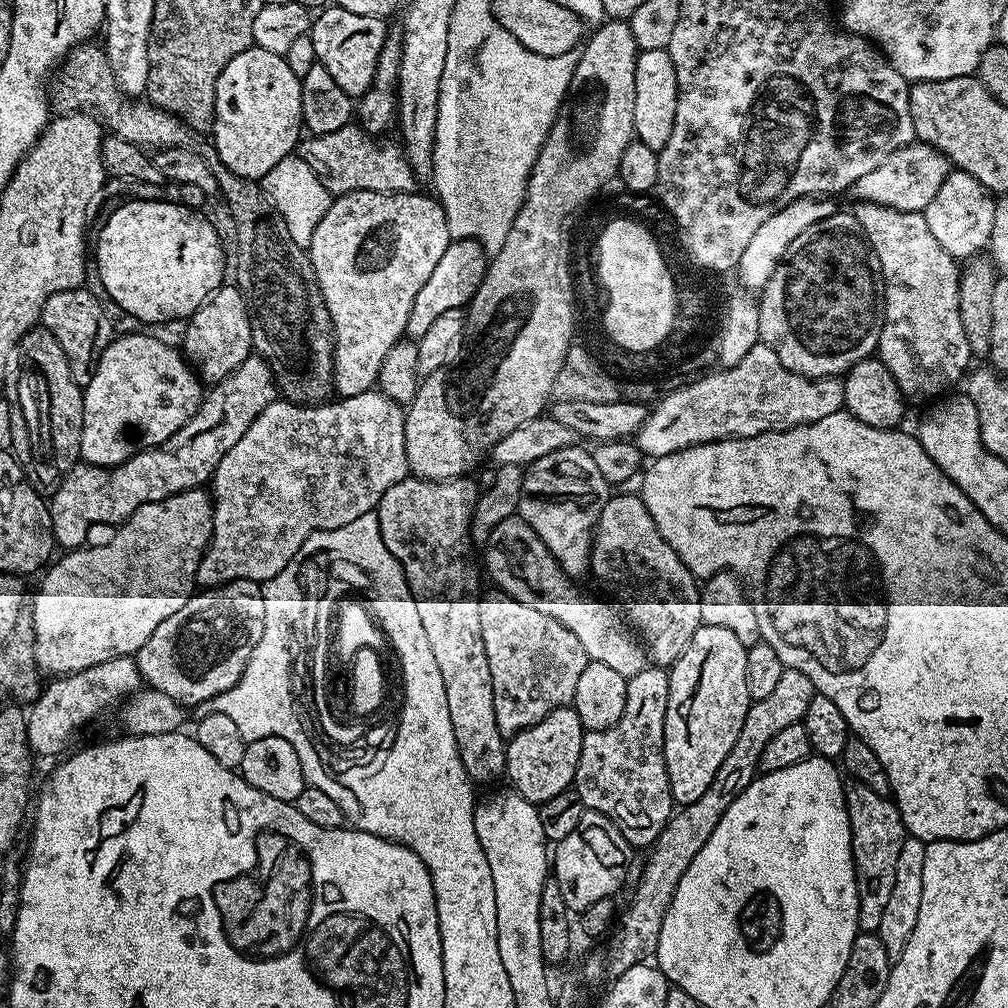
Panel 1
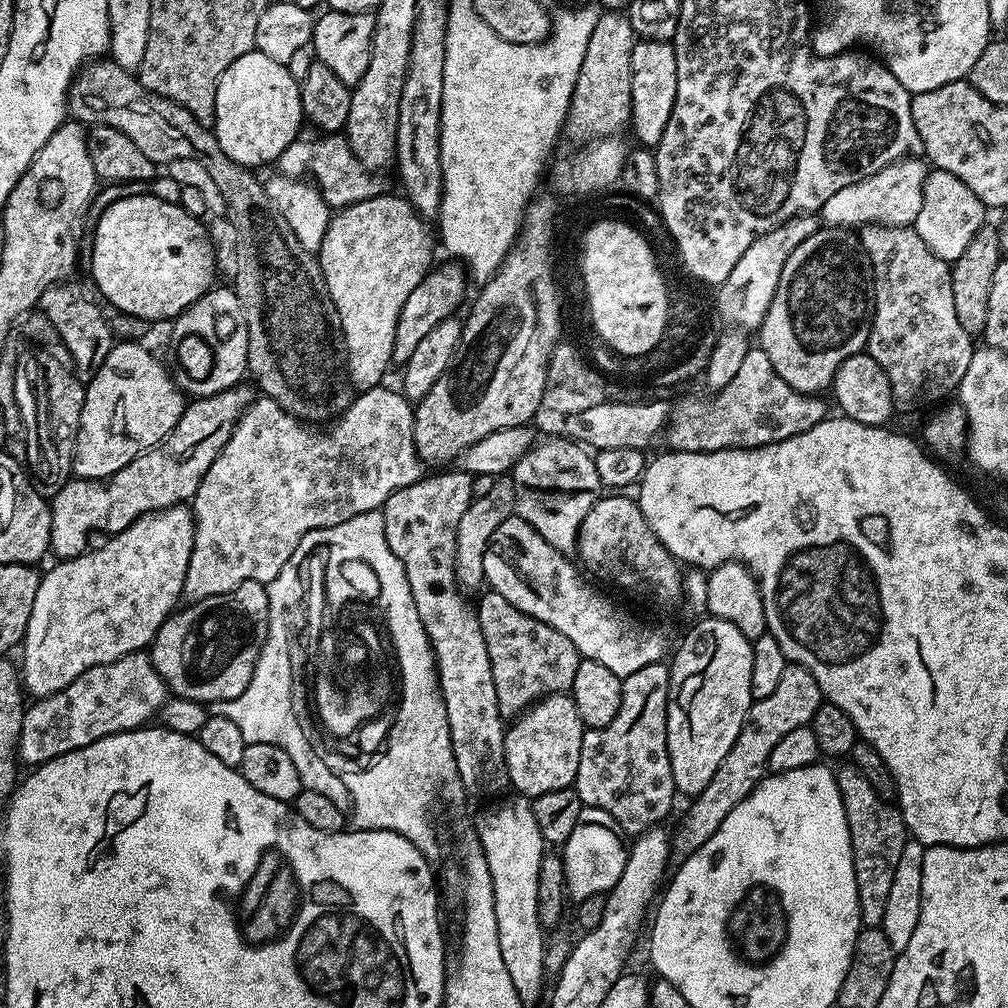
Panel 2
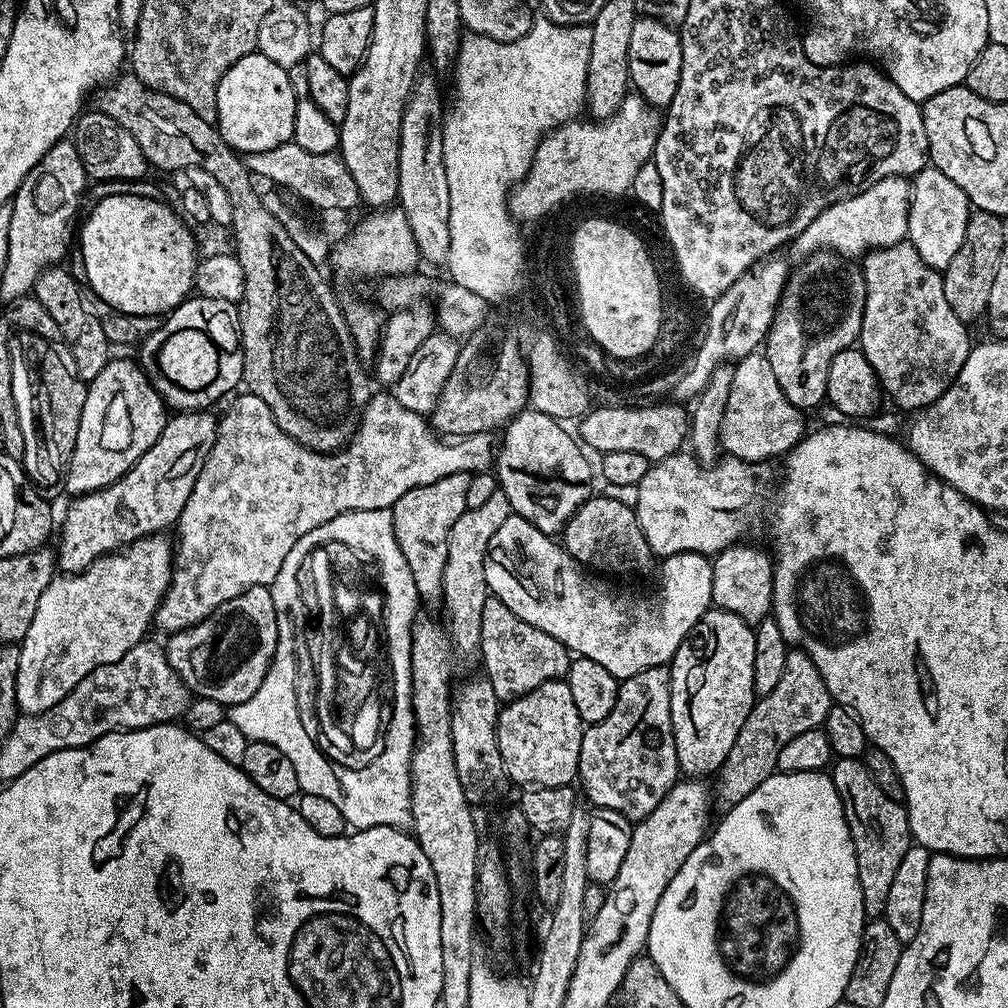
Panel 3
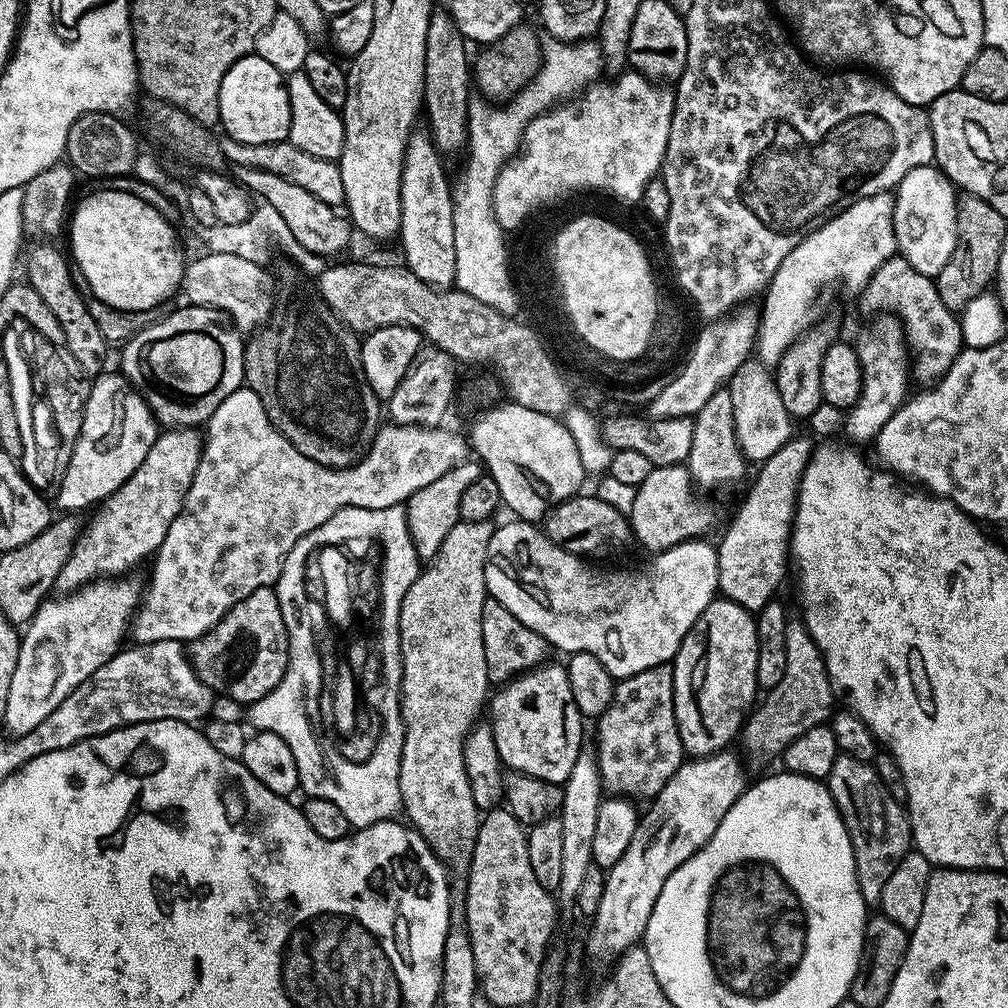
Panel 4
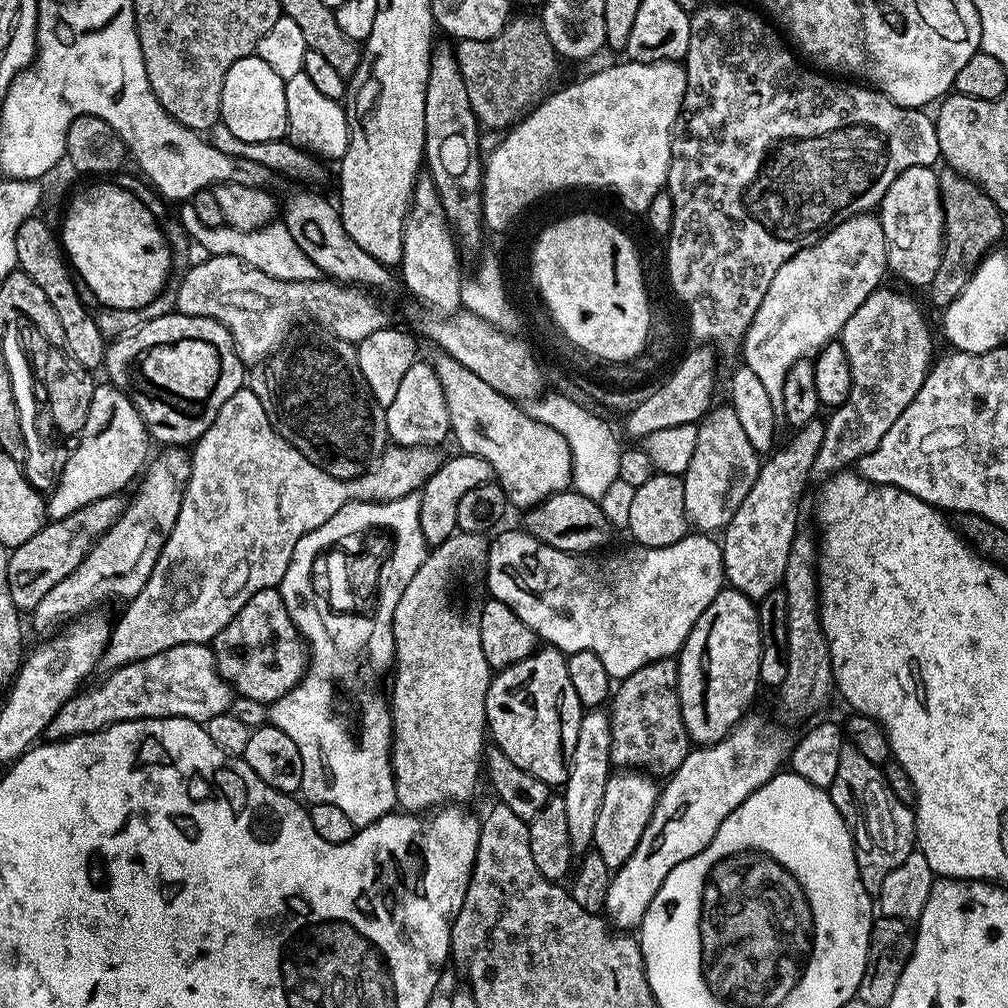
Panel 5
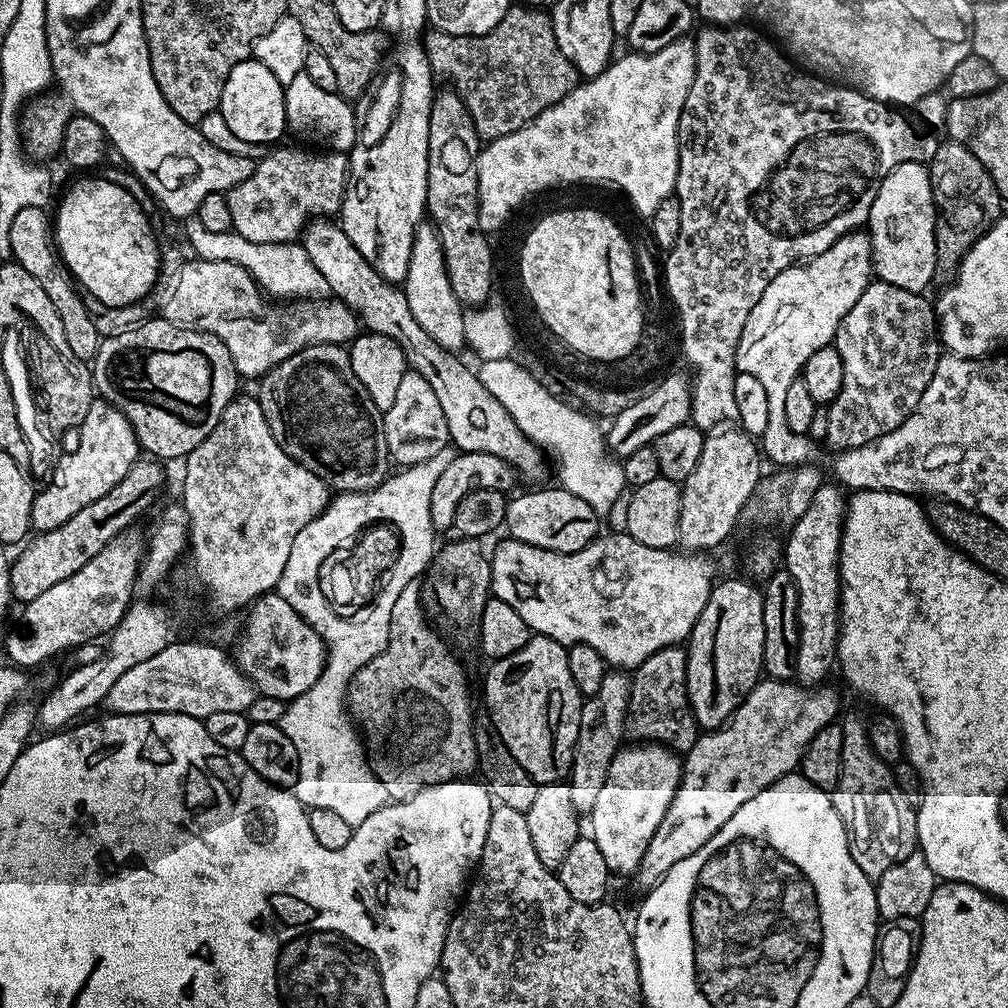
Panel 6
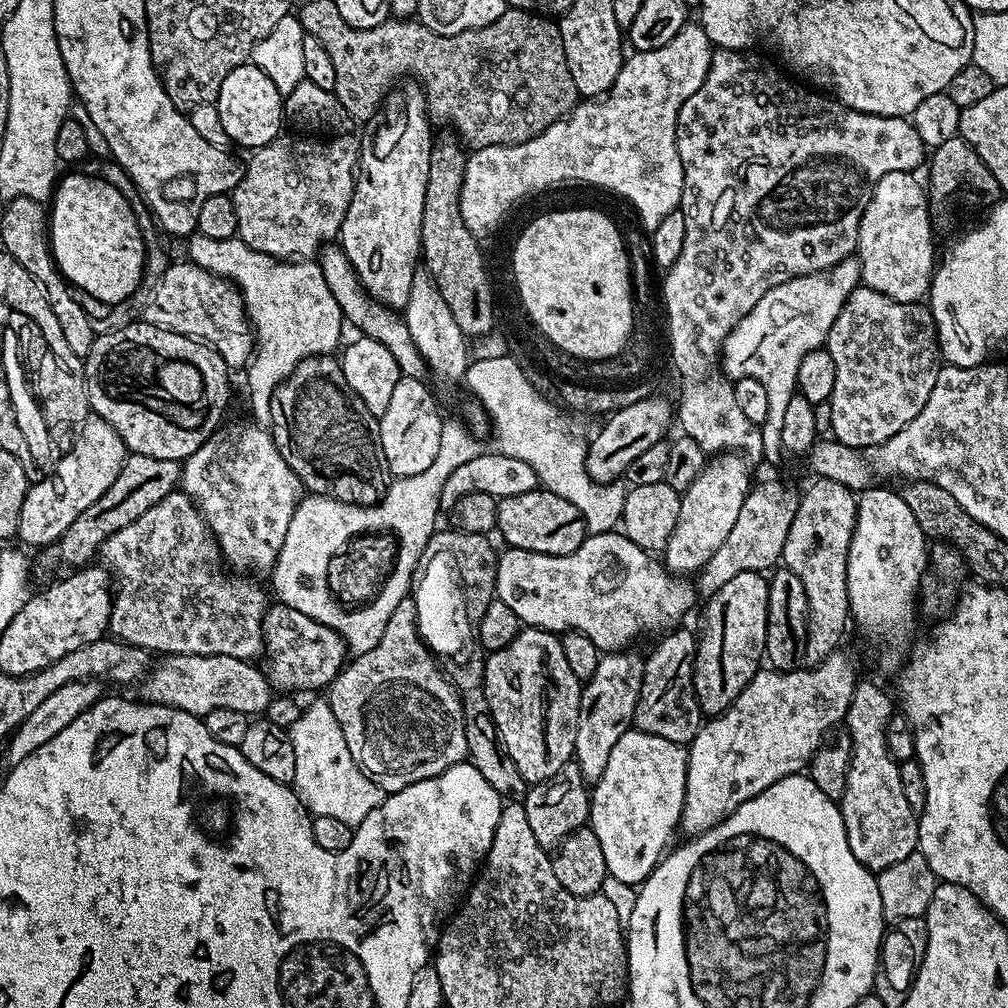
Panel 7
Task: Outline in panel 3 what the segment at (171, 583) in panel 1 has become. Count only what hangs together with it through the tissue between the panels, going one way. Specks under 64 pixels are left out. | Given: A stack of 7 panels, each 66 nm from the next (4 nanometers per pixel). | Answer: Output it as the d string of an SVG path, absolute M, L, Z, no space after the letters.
M164 534L143 536L119 552L98 558L86 570L57 575L50 586L42 590L38 610L34 610L34 622L30 622L30 630L26 630L26 638L19 645L16 706L23 715L33 716L42 714L42 710L50 710L50 706L62 702L86 674L98 666L118 662L122 654L149 635L148 627L153 627L158 606L172 582L174 544L166 537Z

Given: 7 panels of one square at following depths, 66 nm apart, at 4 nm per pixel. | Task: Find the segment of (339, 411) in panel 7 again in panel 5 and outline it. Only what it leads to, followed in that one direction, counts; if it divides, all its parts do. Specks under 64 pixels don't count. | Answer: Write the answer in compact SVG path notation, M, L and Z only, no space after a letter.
M328 336L321 344L285 346L266 362L251 365L246 384L258 394L277 434L334 478L358 478L389 443L385 409L370 394L370 386L358 370L356 345L342 338Z

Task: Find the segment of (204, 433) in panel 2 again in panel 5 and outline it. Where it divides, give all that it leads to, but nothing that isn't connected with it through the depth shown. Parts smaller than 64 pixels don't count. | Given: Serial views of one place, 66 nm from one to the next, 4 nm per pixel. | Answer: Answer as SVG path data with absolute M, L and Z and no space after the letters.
M168 446L161 452L164 453L143 469L142 479L135 485L136 493L125 503L123 514L106 530L106 534L102 534L102 538L98 538L78 567L66 574L66 578L62 578L62 582L58 582L58 586L47 592L46 598L32 609L30 619L38 631L51 633L65 623L64 616L85 615L99 609L99 604L107 600L133 600L138 590L146 586L146 578L150 578L170 530L174 530L192 469L189 453L183 447Z

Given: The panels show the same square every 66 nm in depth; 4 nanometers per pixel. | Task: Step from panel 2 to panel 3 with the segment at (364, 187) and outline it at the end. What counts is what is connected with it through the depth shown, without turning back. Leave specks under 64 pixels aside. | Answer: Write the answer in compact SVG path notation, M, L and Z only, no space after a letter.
M295 142L276 146L273 150L247 153L244 165L255 177L274 182L293 192L300 200L321 208L324 212L348 212L355 204L361 203L354 174L346 168L346 162L336 152L330 154L310 154Z

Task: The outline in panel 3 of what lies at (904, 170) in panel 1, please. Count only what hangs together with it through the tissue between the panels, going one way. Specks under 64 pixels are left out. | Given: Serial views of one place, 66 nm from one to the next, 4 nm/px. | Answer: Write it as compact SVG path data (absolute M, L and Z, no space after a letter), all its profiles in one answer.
M903 176L882 178L874 186L859 192L849 200L831 204L802 234L791 241L790 248L807 258L821 250L831 250L845 258L863 257L869 250L888 248L901 243L908 234L908 201L912 199L911 183Z

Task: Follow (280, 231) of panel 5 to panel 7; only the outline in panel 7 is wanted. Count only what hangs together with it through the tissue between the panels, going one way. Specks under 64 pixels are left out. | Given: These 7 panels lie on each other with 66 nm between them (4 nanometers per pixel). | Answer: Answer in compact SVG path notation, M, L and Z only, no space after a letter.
M199 234L187 237L187 259L213 272L215 276L223 276L225 280L236 285L244 298L244 310L248 314L248 323L254 329L254 355L247 365L248 388L252 391L251 415L257 421L268 422L272 418L272 391L298 366L301 360L311 356L327 356L335 353L341 347L340 324L345 323L344 315L340 312L338 302L334 302L334 294L330 294L330 286L326 286L326 278L322 278L319 263L312 260L294 260L281 262L270 254L262 254L246 242L238 238L219 240L206 238Z

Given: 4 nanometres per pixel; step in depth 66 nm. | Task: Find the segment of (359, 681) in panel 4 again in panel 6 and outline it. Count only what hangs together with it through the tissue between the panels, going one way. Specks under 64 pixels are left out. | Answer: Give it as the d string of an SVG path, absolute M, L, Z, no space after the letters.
M328 608L328 616L340 620L340 624L348 624L348 660L336 660L336 656L344 656L344 652L336 652L336 644L324 640L326 659L318 682L314 682L306 694L287 701L279 726L286 738L294 742L294 750L298 750L300 765L294 791L300 803L307 809L334 810L334 814L355 826L366 822L374 810L383 808L390 800L386 786L382 786L375 772L360 772L356 752L366 752L366 748L346 707L353 674L384 651L390 609Z

